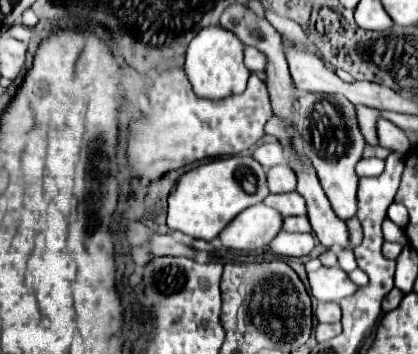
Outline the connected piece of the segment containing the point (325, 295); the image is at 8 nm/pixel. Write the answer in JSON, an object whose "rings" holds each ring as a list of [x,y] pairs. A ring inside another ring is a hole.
{"rings":[[[322,266],[320,270],[310,272],[308,282],[312,296],[320,302],[340,302],[342,298],[348,298],[358,290],[358,286],[348,278],[348,274],[338,266]]]}

